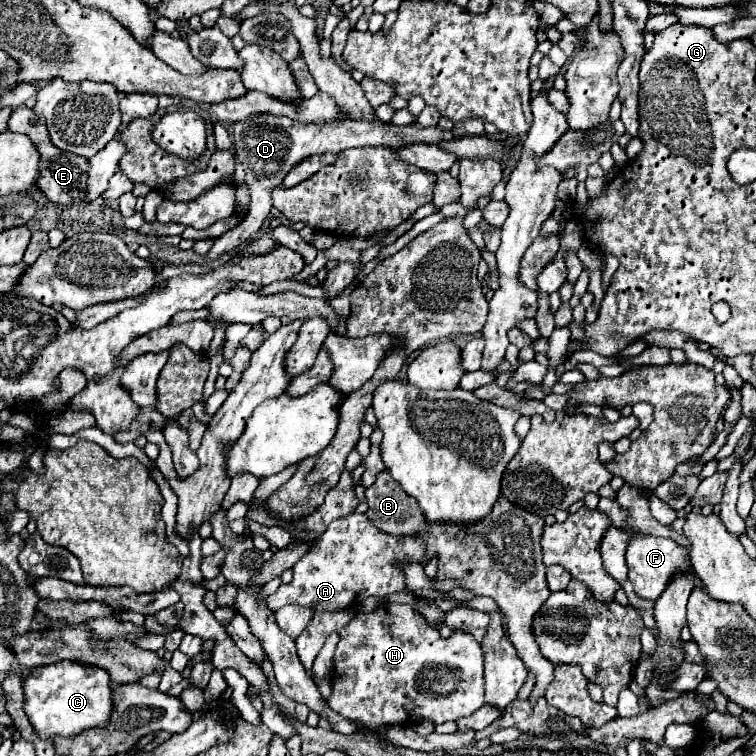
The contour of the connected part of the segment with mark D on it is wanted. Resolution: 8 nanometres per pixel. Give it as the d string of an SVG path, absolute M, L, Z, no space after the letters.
M252 116L252 120L242 120L232 124L232 136L234 136L234 148L236 148L236 160L246 170L246 186L250 192L250 204L246 210L246 216L238 226L222 234L212 250L208 252L210 260L216 260L224 252L236 250L244 240L248 240L268 218L272 210L272 188L282 186L284 176L300 164L306 156L312 154L338 154L348 148L356 146L388 146L398 148L402 144L412 142L426 142L426 144L438 144L440 140L450 140L452 132L444 132L438 126L436 128L422 128L418 124L408 126L394 126L384 122L356 122L356 120L336 120L336 124L300 124L298 120L288 120L288 116Z

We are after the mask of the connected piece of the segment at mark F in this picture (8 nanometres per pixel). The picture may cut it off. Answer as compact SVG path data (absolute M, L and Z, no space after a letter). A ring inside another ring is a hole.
M632 536L626 548L626 564L634 592L640 598L648 598L648 600L656 600L662 594L674 572L690 568L688 550L684 546L676 544L670 538L656 538L656 536Z

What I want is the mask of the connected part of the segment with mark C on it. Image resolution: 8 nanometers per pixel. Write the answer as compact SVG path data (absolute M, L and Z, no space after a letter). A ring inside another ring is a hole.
M56 662L50 666L34 668L24 680L26 714L42 740L54 736L78 736L92 728L106 728L112 718L112 688L110 676L104 668L82 662Z

